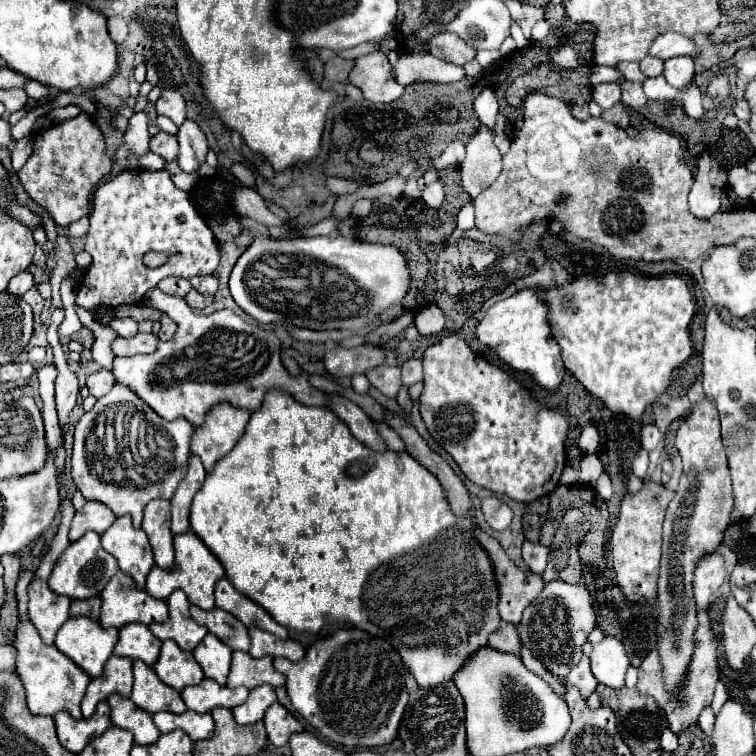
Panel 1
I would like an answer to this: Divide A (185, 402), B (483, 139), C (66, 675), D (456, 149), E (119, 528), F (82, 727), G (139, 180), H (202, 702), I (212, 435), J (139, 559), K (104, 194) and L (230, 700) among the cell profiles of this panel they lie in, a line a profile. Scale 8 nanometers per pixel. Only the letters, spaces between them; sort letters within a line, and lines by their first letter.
A
B
C
D
E J
F
G K
H L
I

